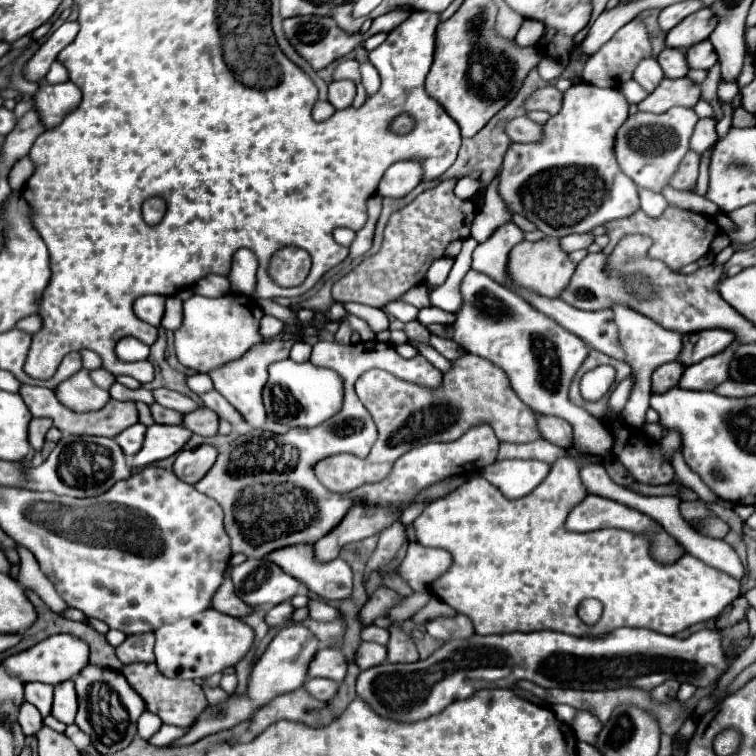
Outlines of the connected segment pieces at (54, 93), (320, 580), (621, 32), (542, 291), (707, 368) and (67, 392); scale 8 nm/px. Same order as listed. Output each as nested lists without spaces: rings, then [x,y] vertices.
[[[72,81],[60,85],[42,83],[38,91],[32,95],[34,109],[38,111],[46,129],[54,129],[56,125],[60,125],[62,119],[78,107],[80,99],[82,93]]]
[[[294,545],[278,549],[270,555],[274,563],[278,563],[288,575],[294,575],[298,581],[302,581],[312,593],[324,597],[324,599],[344,599],[350,597],[352,591],[352,569],[346,561],[334,559],[330,563],[318,563],[312,555],[312,545]]]
[[[632,19],[628,25],[624,25],[622,29],[618,29],[618,33],[614,33],[614,37],[604,43],[596,53],[590,55],[590,59],[586,61],[582,79],[586,79],[586,83],[598,85],[598,87],[618,87],[622,81],[632,79],[632,71],[638,65],[640,59],[650,57],[650,41],[648,41],[648,33],[646,27],[640,19]]]
[[[542,239],[542,241],[536,241],[536,243],[530,243],[530,241],[518,243],[510,251],[508,267],[506,267],[506,271],[510,273],[508,277],[510,277],[514,287],[530,289],[530,291],[534,291],[542,297],[548,297],[548,299],[560,299],[562,291],[570,283],[570,277],[572,277],[574,269],[576,269],[576,265],[558,247],[558,239]]]
[[[732,343],[718,357],[714,355],[710,359],[704,359],[702,363],[686,367],[678,387],[690,389],[690,391],[710,391],[710,389],[716,389],[722,381],[726,381],[726,363],[730,363],[730,355],[734,353],[732,347],[736,347],[736,343]]]
[[[80,369],[70,379],[62,381],[54,389],[54,393],[56,393],[56,399],[64,407],[68,407],[68,409],[72,409],[76,413],[98,411],[110,399],[110,393],[108,391],[104,391],[98,385],[92,383],[92,379],[88,377],[88,371],[86,369]]]

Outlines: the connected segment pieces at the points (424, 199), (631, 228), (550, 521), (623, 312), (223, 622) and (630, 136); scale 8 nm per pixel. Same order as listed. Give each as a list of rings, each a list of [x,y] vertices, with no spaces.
[[[448,179],[434,189],[420,193],[410,205],[394,213],[388,219],[382,249],[376,255],[366,257],[348,275],[334,283],[334,299],[384,307],[384,303],[398,299],[414,285],[420,285],[430,263],[444,255],[446,245],[454,239],[466,239],[470,235],[468,225],[476,215],[476,205],[472,201],[458,201],[454,195],[454,185],[456,181]]]
[[[668,207],[660,217],[648,217],[642,209],[638,209],[636,213],[628,215],[624,219],[614,219],[614,221],[606,223],[604,227],[606,227],[606,235],[610,237],[610,243],[604,247],[604,253],[612,253],[616,243],[626,233],[644,233],[654,239],[650,253],[648,253],[650,259],[660,259],[674,271],[680,269],[682,265],[694,263],[696,259],[706,255],[710,251],[710,243],[714,241],[714,237],[718,235],[718,229],[720,229],[720,225],[716,223],[714,217],[696,213],[690,209],[678,209],[678,207]]]
[[[580,455],[580,457],[560,457],[556,459],[556,463],[552,465],[548,477],[540,483],[538,489],[534,489],[532,493],[528,493],[526,497],[520,497],[520,499],[506,499],[498,487],[494,487],[492,483],[488,483],[486,479],[482,479],[482,475],[472,475],[464,485],[460,485],[458,489],[450,491],[448,495],[436,499],[434,503],[430,503],[422,515],[412,523],[414,525],[414,533],[416,533],[416,541],[424,547],[442,547],[442,549],[448,549],[454,557],[454,565],[448,569],[448,573],[444,573],[440,577],[440,583],[436,581],[436,585],[432,587],[434,595],[438,595],[442,601],[446,601],[450,607],[454,607],[456,611],[468,615],[474,623],[474,629],[478,635],[490,635],[490,633],[506,633],[506,631],[540,631],[540,629],[552,629],[552,631],[562,631],[562,633],[570,633],[570,635],[580,635],[582,627],[580,627],[580,617],[576,613],[580,601],[584,599],[598,599],[604,607],[602,611],[602,617],[598,619],[598,623],[594,625],[584,625],[584,635],[604,635],[604,633],[610,633],[618,627],[646,627],[646,629],[652,629],[652,631],[658,631],[658,633],[664,633],[664,635],[676,635],[684,629],[688,629],[690,625],[694,623],[702,623],[702,621],[710,621],[710,619],[716,619],[736,597],[740,597],[740,581],[736,581],[734,577],[726,575],[726,573],[720,573],[718,569],[706,565],[704,561],[692,557],[692,555],[684,555],[678,563],[674,565],[660,565],[656,563],[650,553],[648,553],[648,541],[640,535],[632,535],[630,531],[624,531],[624,529],[600,529],[600,531],[590,531],[590,533],[570,533],[564,529],[564,521],[566,521],[566,515],[570,513],[570,509],[582,501],[586,497],[586,489],[580,481],[580,463],[582,461],[596,461],[594,455]]]
[[[614,303],[610,309],[614,313],[614,323],[618,325],[618,337],[620,337],[622,349],[626,353],[626,363],[630,363],[632,377],[634,377],[630,399],[628,399],[624,411],[620,413],[620,419],[632,427],[642,427],[644,415],[650,407],[650,375],[654,373],[656,367],[670,363],[670,361],[676,361],[678,351],[682,349],[682,335],[668,331],[664,327],[658,327],[656,321],[634,311],[632,307],[628,307],[624,303]]]
[[[206,609],[188,619],[180,619],[170,625],[162,625],[156,631],[156,665],[164,677],[170,679],[198,679],[222,673],[226,667],[236,665],[254,645],[254,629],[242,623],[238,617],[224,615],[216,609]]]
[[[674,107],[662,115],[650,115],[640,111],[636,115],[630,115],[616,135],[614,149],[618,165],[638,187],[648,187],[658,193],[662,185],[668,183],[668,177],[676,171],[678,163],[686,155],[696,121],[698,115],[694,113],[694,109],[686,107]]]

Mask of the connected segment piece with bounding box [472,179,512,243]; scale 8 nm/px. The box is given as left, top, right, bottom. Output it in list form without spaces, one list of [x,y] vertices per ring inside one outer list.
[[[496,179],[488,185],[486,193],[484,193],[484,205],[478,211],[474,223],[472,223],[472,237],[482,243],[484,239],[488,239],[488,235],[502,223],[510,221],[512,215],[506,211],[506,207],[502,207],[502,199],[498,199],[496,193]]]

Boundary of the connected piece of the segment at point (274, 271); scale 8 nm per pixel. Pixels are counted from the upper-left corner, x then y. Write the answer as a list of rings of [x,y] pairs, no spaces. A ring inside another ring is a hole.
[[[300,247],[278,249],[268,265],[268,275],[280,287],[296,287],[310,271],[310,255]]]

